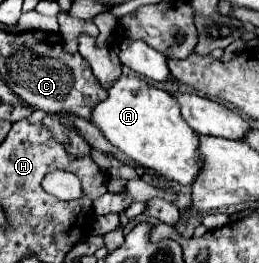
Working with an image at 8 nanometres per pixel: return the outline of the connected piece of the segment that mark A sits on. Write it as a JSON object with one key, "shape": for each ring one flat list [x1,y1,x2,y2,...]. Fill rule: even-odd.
{"shape":[[121,75,107,93,109,97,93,109,93,125,97,125,115,147,145,169,151,169,179,185,193,185,203,171,199,133,183,121,179,103,173,95,149,85,145,79,125,75]]}

